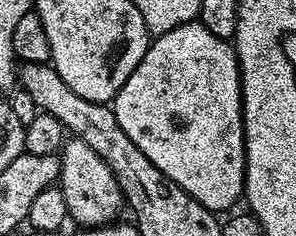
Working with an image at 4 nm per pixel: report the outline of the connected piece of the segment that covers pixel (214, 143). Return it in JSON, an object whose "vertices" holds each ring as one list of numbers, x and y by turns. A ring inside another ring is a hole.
{"vertices":[[200,21,183,23,150,42,147,53,112,101,119,126,139,151,171,181,214,213,228,212,245,194,245,126,241,116,241,70,228,39,215,37]]}

